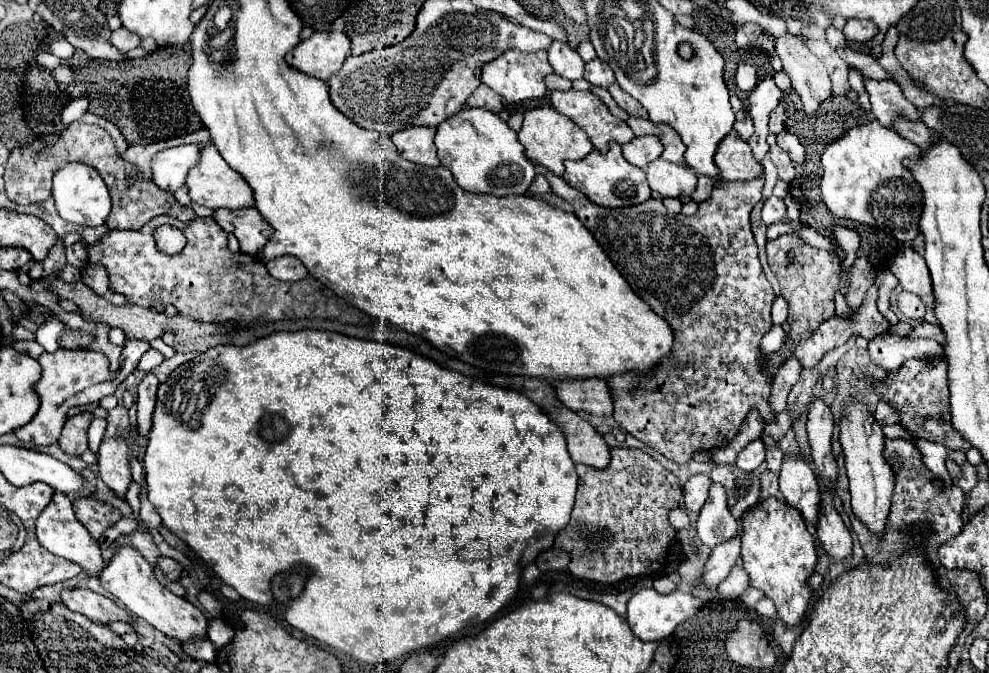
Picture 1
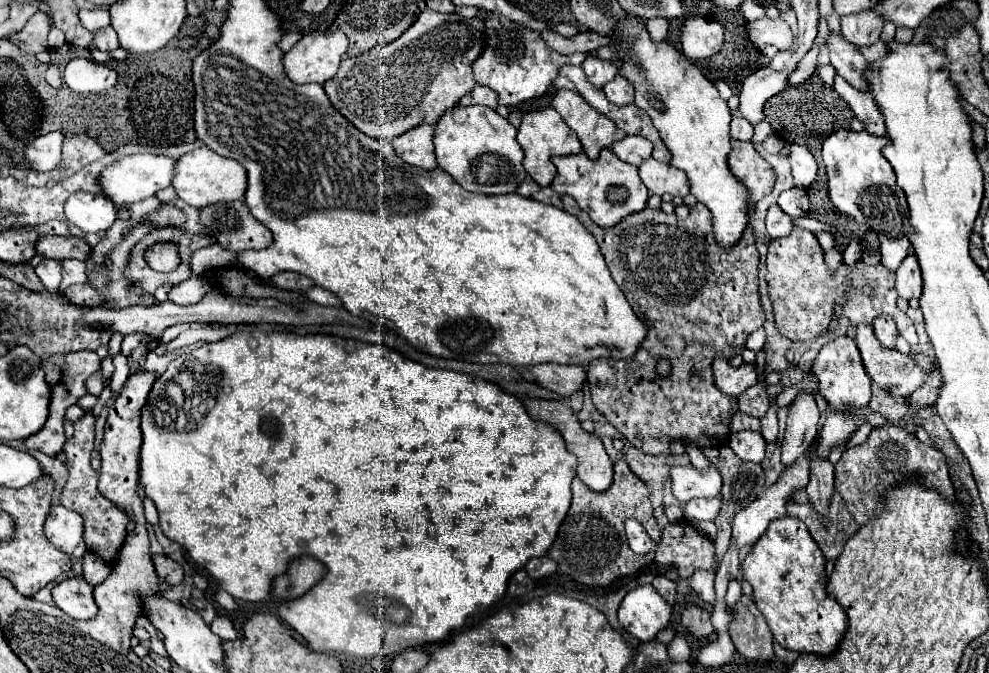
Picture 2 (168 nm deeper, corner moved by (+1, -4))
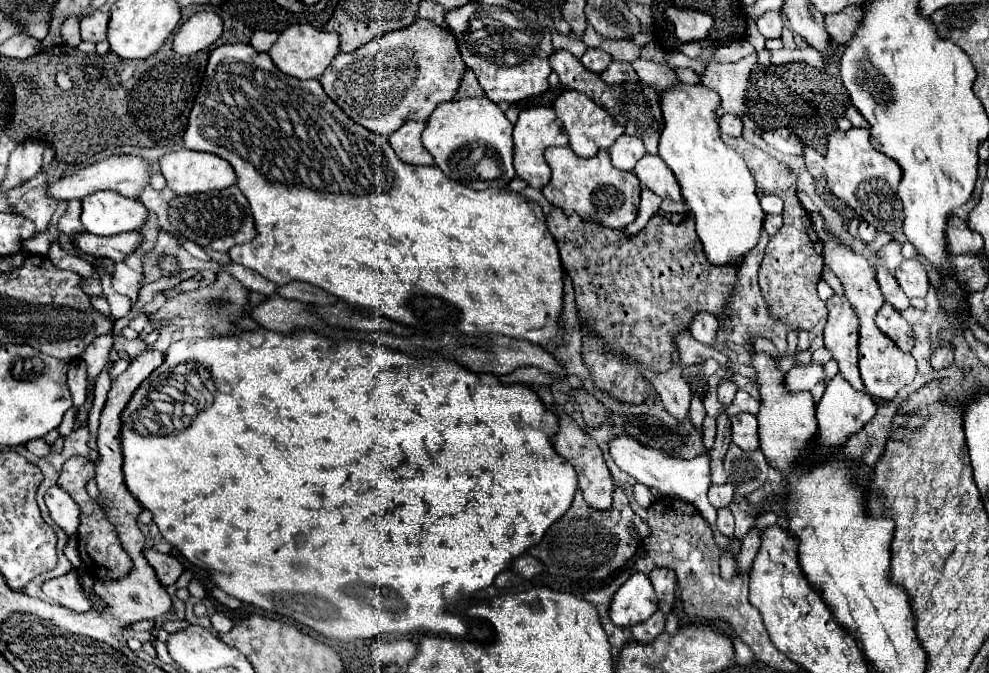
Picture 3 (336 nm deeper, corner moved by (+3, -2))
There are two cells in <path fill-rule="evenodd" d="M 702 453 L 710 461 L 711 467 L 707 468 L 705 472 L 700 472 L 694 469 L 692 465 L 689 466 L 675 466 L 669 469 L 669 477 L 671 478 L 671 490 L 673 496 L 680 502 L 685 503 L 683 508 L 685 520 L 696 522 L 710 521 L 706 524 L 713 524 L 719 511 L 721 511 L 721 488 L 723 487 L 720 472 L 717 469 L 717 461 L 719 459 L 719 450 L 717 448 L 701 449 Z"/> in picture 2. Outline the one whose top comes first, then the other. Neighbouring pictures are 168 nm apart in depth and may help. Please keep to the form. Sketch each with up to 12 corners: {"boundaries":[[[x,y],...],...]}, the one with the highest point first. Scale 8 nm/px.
{"boundaries":[[[701,450],[711,464],[705,472],[691,464],[669,469],[673,496],[721,496],[719,450]],[[721,496],[691,499],[683,508],[685,520],[710,521],[721,511]]]}

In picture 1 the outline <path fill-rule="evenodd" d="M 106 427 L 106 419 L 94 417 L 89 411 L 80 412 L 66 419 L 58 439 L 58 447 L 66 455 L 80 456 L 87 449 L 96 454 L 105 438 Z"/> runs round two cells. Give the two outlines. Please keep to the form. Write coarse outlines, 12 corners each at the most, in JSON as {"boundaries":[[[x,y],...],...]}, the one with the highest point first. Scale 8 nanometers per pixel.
{"boundaries":[[[93,413],[66,419],[58,447],[80,456],[89,449],[87,433]],[[94,417],[88,433],[89,450],[98,453],[107,420]]]}

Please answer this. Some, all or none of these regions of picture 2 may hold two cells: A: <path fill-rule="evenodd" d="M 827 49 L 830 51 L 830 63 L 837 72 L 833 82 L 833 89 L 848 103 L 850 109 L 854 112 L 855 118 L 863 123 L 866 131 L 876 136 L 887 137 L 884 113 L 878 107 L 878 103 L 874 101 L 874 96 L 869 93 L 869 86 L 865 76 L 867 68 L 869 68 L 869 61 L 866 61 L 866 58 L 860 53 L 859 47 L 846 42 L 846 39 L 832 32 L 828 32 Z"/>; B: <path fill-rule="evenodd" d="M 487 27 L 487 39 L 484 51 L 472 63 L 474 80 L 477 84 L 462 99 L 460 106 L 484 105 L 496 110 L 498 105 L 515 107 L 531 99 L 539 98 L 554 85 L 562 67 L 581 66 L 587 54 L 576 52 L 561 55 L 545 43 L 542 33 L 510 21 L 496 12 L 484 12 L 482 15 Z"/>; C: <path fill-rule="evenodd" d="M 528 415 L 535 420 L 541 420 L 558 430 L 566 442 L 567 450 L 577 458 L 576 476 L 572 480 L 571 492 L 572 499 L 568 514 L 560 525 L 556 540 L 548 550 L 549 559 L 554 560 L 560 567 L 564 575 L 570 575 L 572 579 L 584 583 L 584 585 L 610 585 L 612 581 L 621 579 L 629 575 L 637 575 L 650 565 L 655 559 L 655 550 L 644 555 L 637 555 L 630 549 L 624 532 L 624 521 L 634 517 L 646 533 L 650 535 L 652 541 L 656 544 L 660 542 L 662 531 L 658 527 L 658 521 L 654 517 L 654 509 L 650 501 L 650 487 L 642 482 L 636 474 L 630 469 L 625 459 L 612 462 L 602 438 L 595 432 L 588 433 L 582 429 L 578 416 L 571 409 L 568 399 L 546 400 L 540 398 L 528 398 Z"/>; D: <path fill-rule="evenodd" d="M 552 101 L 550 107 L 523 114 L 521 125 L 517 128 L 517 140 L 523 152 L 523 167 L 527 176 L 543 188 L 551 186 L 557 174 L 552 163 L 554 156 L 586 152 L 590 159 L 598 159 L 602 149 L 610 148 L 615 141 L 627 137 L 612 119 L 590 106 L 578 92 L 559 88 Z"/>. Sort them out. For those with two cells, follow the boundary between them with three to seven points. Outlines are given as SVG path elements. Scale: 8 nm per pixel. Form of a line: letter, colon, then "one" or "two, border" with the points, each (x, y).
A: two, border (837, 74), (859, 90), (868, 92)
B: two, border (477, 84), (483, 84), (491, 88), (496, 93), (498, 104)
C: two, border (613, 463), (612, 480), (609, 487), (605, 490), (593, 490), (576, 476)
D: two, border (552, 105), (552, 108), (577, 136), (583, 151)

